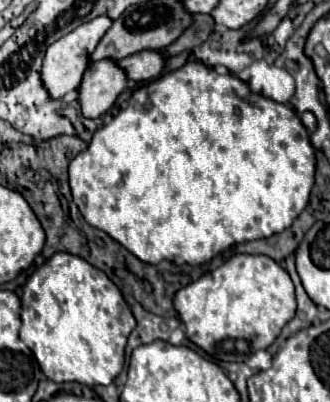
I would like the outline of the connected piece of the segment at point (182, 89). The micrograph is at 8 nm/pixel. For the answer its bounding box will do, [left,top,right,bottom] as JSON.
[70,62,314,264]

